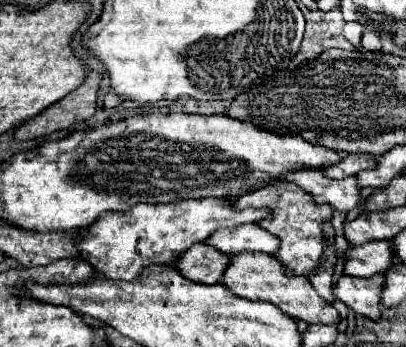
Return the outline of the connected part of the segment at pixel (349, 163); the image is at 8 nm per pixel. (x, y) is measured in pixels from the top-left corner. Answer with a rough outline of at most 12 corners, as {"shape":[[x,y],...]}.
{"shape":[[345,154],[323,174],[335,180],[375,168],[369,154]]}

